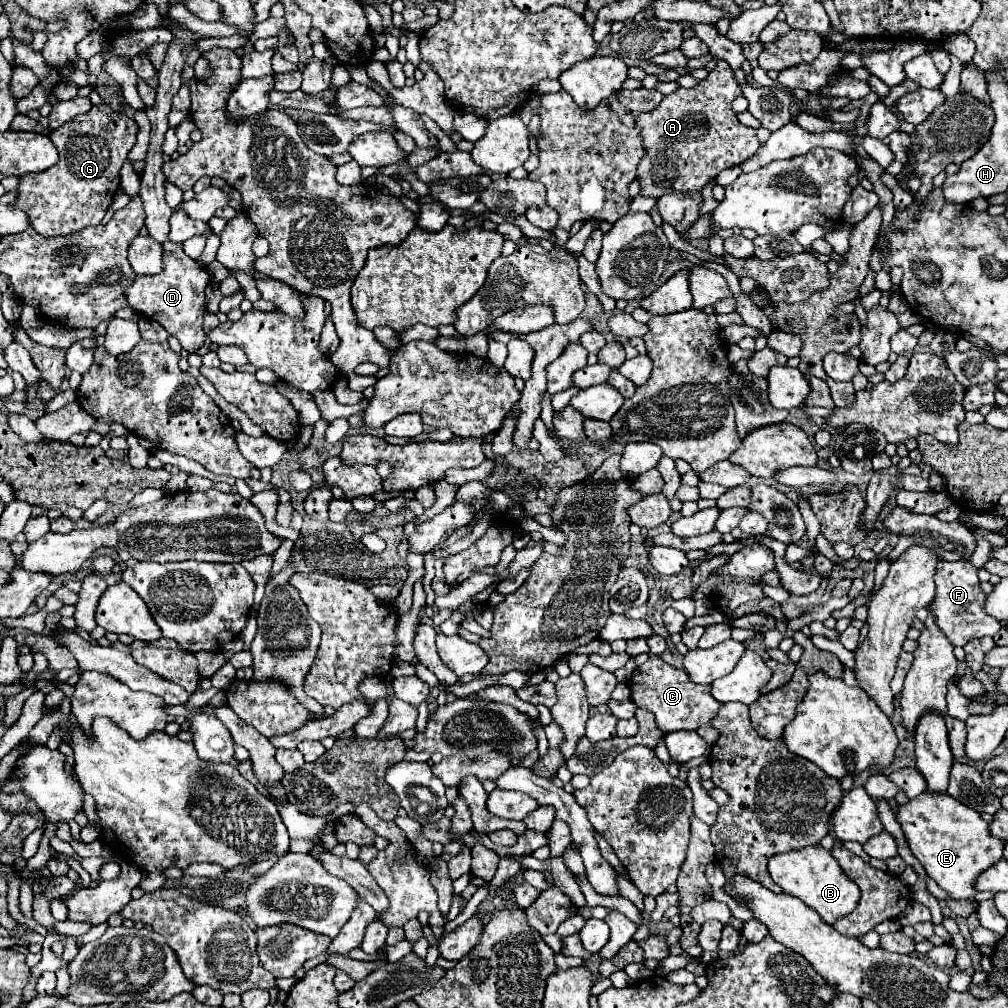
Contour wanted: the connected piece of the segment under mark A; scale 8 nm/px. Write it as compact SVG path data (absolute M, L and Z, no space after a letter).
M719 59L715 69L695 87L679 87L665 95L653 113L645 113L637 119L647 149L637 169L641 195L659 199L675 191L701 191L719 171L745 163L757 151L759 141L755 129L741 125L731 109L737 95L741 95L741 85L729 63Z

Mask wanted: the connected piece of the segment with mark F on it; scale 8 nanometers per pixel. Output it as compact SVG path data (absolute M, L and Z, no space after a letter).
M965 559L955 563L939 561L935 585L937 585L937 593L933 603L929 605L929 611L933 613L933 617L937 619L937 625L943 629L943 633L953 645L961 643L963 647L969 639L985 637L985 635L993 637L1001 629L1001 625L995 619L989 619L989 615L981 611L981 603L985 603L985 593L979 589L977 567L973 567L969 561Z

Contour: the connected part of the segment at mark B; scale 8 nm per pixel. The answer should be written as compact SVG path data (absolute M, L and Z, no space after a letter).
M809 845L799 851L773 855L769 859L769 875L779 887L783 887L785 893L799 897L829 925L833 925L837 917L849 915L859 901L859 887L841 871L831 851L823 849L821 845Z

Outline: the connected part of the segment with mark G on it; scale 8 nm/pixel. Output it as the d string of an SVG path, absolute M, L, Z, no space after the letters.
M101 103L49 135L59 151L59 161L49 171L21 177L19 199L15 203L29 215L29 221L39 235L69 235L101 223L119 189L119 169L135 145L137 123L131 117L125 117L127 115L115 113L109 105Z

